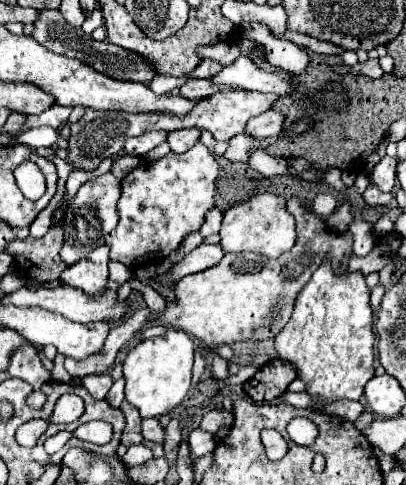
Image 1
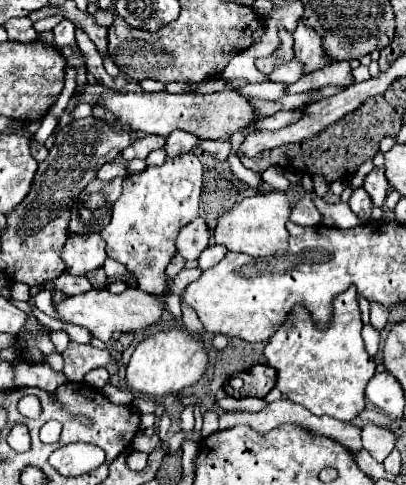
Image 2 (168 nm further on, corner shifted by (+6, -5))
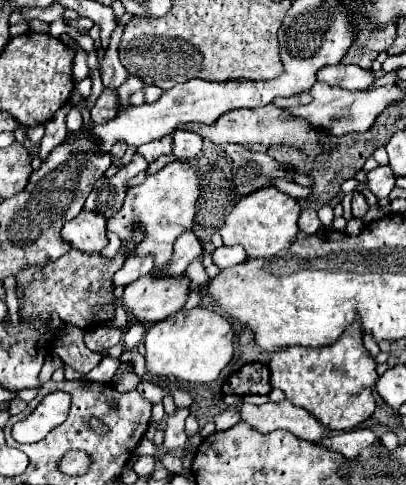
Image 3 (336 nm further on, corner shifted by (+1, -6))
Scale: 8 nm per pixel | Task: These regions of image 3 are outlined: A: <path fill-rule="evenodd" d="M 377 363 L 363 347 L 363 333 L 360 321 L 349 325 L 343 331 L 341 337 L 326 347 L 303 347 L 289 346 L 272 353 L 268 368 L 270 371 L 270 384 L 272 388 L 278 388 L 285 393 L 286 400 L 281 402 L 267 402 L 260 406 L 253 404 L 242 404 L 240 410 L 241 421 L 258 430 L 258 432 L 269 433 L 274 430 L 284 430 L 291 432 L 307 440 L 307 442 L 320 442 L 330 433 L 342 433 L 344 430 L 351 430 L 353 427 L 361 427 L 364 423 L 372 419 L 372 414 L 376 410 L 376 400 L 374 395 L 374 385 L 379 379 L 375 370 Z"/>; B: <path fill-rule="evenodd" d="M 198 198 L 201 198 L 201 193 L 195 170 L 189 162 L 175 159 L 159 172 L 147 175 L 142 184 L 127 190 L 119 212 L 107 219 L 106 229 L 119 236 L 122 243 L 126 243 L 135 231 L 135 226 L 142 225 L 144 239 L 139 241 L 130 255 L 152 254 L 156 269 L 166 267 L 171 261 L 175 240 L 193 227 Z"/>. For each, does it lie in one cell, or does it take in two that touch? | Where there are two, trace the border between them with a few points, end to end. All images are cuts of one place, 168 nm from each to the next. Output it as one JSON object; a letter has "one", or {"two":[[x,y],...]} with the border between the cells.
{"A":{"two":[[287,399],[311,413],[326,427],[329,433]]},"B":"one"}

